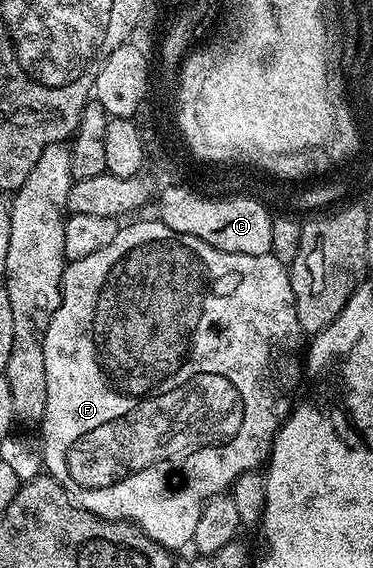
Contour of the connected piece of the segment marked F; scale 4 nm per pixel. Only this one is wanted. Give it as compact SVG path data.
M160 220L152 221L133 222L130 226L122 225L117 231L115 240L111 240L111 244L107 244L107 248L99 248L99 252L91 252L91 256L83 256L66 265L65 275L61 281L61 303L55 316L51 316L51 324L47 328L47 336L43 340L43 365L47 367L47 412L39 427L39 433L41 433L41 442L45 445L45 450L43 449L44 469L73 497L78 506L82 506L84 510L89 510L100 518L116 522L131 522L166 550L177 552L182 549L180 546L189 546L192 543L200 514L209 498L226 493L232 487L235 479L243 476L243 472L264 467L268 463L269 453L273 451L273 438L276 436L278 428L293 411L295 399L298 397L297 389L301 386L301 378L303 382L303 351L307 346L307 335L302 330L299 316L295 312L295 292L291 288L286 263L280 262L273 257L272 253L263 256L247 256L235 252L223 252L219 248L211 248L211 244L207 244L203 240L195 240L195 236L171 232L171 228L164 226Z

